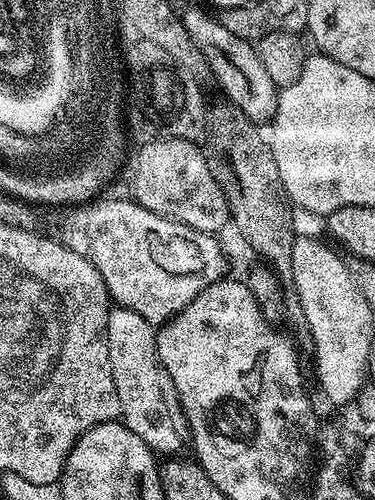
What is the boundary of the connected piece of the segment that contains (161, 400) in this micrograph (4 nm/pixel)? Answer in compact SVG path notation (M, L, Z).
M115 305L109 309L107 348L119 396L121 421L138 438L142 438L152 452L172 458L189 447L191 432L177 391L174 390L174 380L158 358L156 334L155 325L129 308Z

